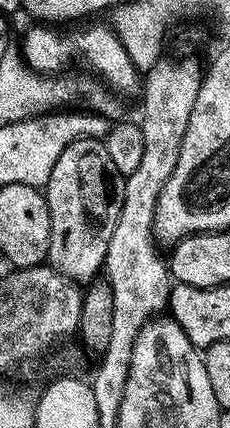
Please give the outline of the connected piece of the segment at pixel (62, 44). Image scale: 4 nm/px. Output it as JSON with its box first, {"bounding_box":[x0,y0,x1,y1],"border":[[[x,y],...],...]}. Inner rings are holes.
{"bounding_box":[21,23,139,91],"border":[[[93,23],[79,27],[69,33],[59,31],[53,25],[36,24],[26,31],[21,42],[21,56],[28,66],[39,73],[53,73],[75,56],[82,59],[91,67],[89,68],[98,78],[101,78],[110,88],[121,91],[131,90],[139,83],[139,72],[126,47],[110,24]]]}

